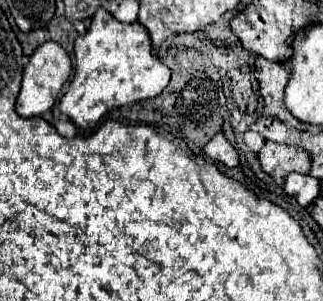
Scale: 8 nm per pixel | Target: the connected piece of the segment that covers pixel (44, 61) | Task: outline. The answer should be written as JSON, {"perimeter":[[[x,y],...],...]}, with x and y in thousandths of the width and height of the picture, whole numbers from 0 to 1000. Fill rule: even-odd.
{"perimeter":[[[161,136],[130,143],[99,183],[93,203],[74,216],[74,262],[68,262],[68,296],[50,329],[50,375],[62,389],[124,389],[130,375],[155,369],[161,349],[173,342],[173,322],[186,316],[198,276],[211,269],[223,236],[223,209],[211,176]]]}

